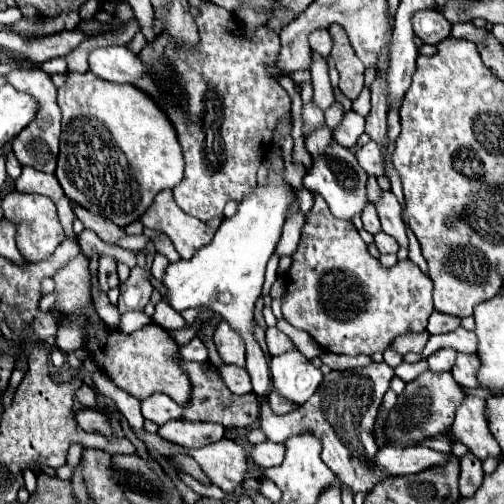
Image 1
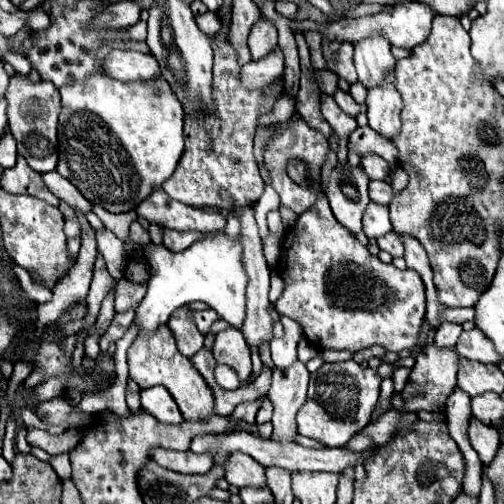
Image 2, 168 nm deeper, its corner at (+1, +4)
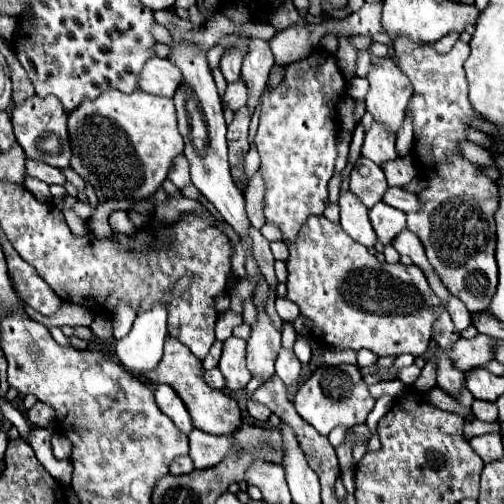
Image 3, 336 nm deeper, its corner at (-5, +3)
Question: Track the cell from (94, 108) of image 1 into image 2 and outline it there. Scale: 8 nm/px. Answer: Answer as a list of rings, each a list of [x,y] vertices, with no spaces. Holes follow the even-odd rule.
[[[97,72],[85,82],[63,86],[59,114],[59,164],[57,172],[73,182],[89,202],[103,206],[107,212],[121,214],[135,210],[155,188],[159,188],[177,168],[183,154],[183,106],[173,94],[169,82],[159,74],[145,82],[121,82]]]

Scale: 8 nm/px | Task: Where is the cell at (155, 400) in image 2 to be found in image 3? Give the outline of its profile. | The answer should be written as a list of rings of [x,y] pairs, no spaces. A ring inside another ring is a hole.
[[[157,385],[155,387],[155,401],[157,401],[159,409],[167,417],[173,419],[177,429],[181,429],[183,433],[189,433],[193,429],[193,421],[191,421],[191,415],[187,411],[185,403],[181,401],[181,397],[169,385]]]

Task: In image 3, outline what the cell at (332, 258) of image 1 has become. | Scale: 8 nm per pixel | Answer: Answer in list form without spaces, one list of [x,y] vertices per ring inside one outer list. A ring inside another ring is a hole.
[[[309,217],[303,225],[299,239],[289,247],[289,277],[287,299],[299,305],[301,313],[313,321],[315,333],[323,343],[339,349],[369,349],[381,355],[423,355],[431,341],[431,329],[441,313],[439,297],[429,287],[425,275],[415,265],[389,265],[379,263],[367,247],[353,241],[339,223],[331,223],[325,217]]]

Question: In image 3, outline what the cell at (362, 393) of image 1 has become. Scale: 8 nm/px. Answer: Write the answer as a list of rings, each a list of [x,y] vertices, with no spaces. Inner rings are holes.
[[[333,365],[315,369],[313,375],[299,385],[293,405],[297,413],[321,435],[329,435],[331,429],[337,425],[345,425],[347,429],[351,429],[353,425],[365,423],[369,411],[375,405],[375,399],[369,397],[367,383],[363,381],[355,365]]]

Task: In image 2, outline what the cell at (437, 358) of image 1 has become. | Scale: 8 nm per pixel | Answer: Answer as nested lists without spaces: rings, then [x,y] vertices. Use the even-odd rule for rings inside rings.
[[[445,322],[445,324],[439,326],[437,332],[435,332],[435,346],[437,346],[437,348],[455,348],[455,342],[457,342],[461,330],[463,330],[463,328],[461,328],[459,324],[449,324],[449,322]]]

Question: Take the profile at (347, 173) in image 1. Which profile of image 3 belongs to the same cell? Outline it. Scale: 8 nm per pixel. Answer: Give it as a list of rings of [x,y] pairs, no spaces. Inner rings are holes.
[[[341,191],[339,207],[341,207],[341,227],[343,227],[343,231],[347,235],[351,235],[357,243],[365,245],[367,249],[375,247],[377,235],[371,227],[367,207],[363,207],[363,203],[359,203],[359,199],[349,191]]]

